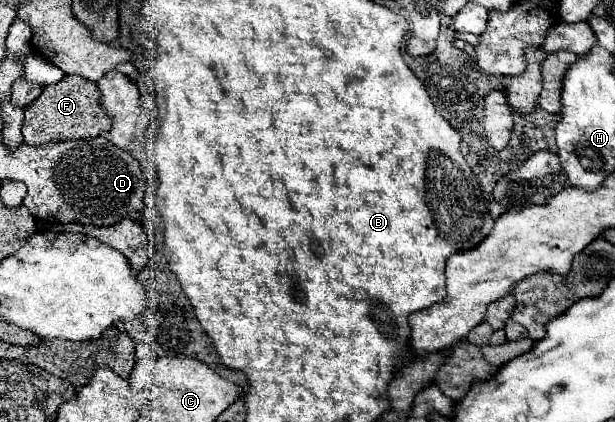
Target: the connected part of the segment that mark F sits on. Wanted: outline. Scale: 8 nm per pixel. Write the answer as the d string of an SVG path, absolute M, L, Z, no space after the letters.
M63 76L57 84L49 84L43 88L41 96L33 100L25 108L23 118L23 138L27 144L47 144L57 140L73 140L73 138L95 138L103 132L111 130L111 118L103 112L99 104L99 86L97 82L89 82L81 76Z

